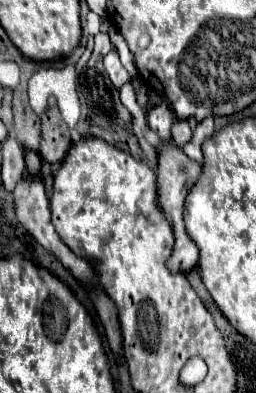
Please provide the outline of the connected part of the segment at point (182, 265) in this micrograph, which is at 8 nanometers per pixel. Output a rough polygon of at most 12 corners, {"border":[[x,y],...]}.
{"border":[[170,221],[176,243],[168,261],[186,273],[198,263],[198,247],[182,221]]}

